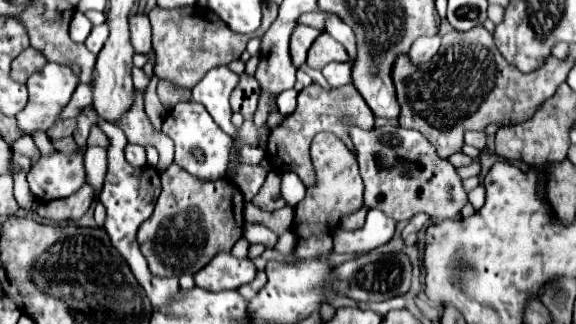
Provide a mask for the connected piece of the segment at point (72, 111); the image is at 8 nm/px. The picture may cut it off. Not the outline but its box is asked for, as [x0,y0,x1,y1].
[58,83,92,121]

